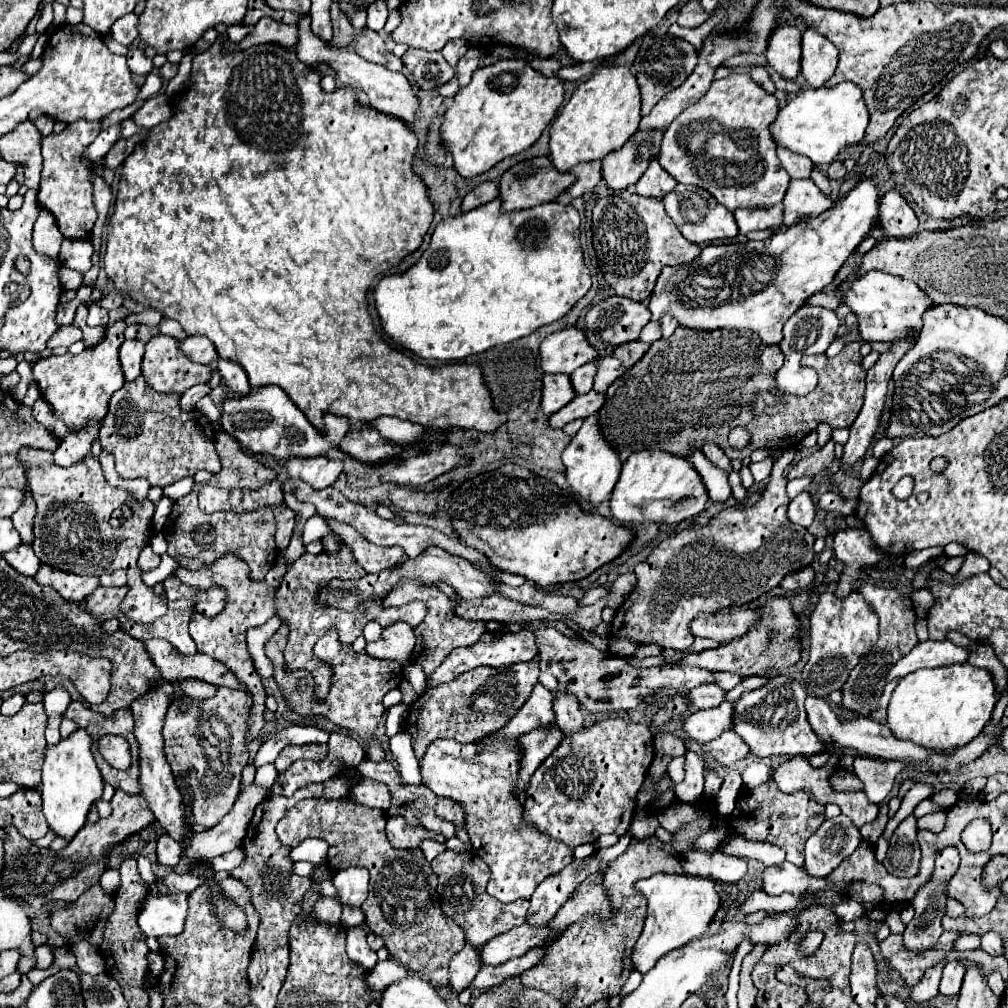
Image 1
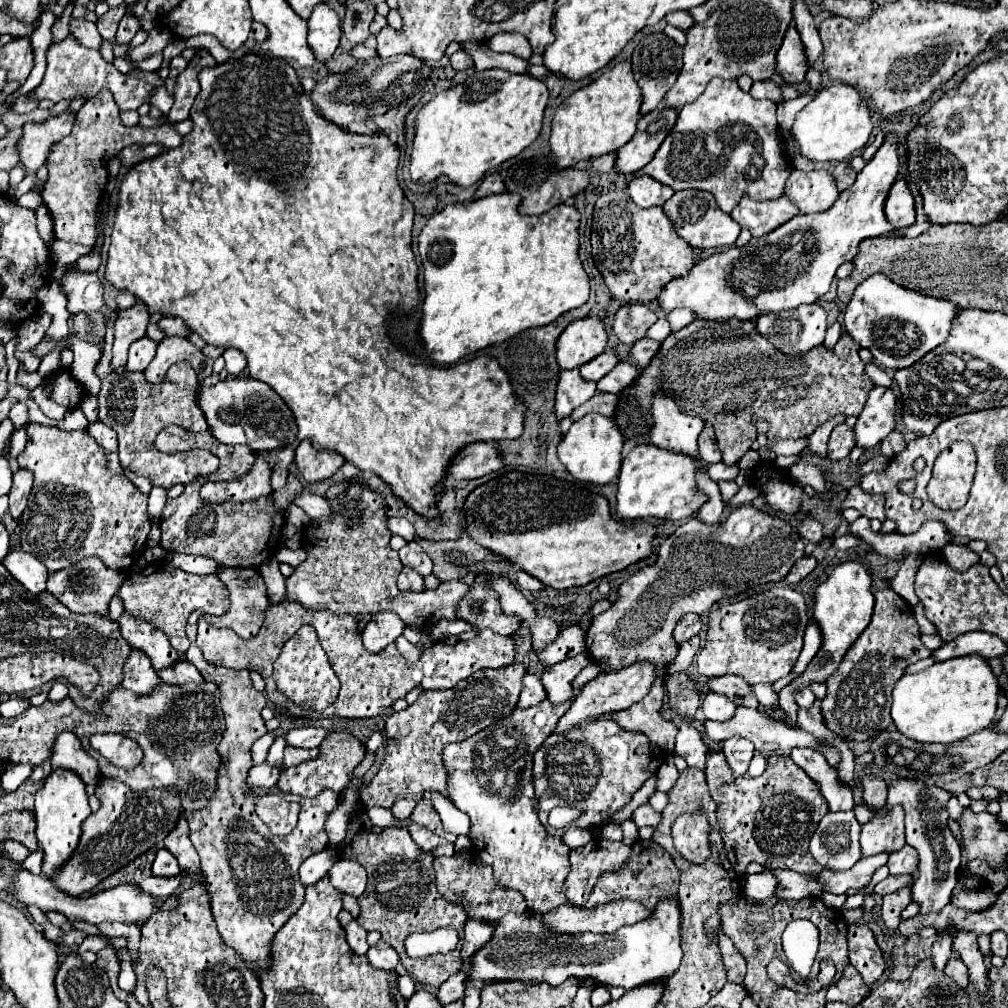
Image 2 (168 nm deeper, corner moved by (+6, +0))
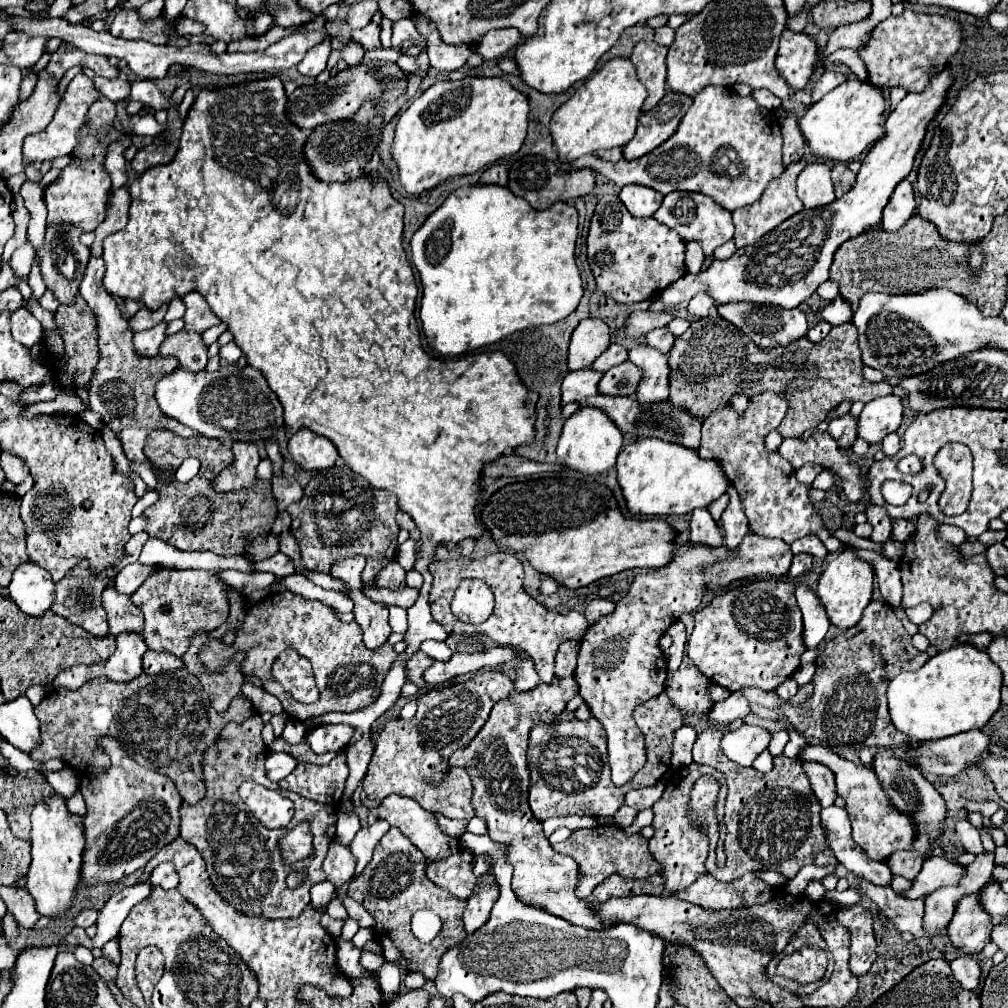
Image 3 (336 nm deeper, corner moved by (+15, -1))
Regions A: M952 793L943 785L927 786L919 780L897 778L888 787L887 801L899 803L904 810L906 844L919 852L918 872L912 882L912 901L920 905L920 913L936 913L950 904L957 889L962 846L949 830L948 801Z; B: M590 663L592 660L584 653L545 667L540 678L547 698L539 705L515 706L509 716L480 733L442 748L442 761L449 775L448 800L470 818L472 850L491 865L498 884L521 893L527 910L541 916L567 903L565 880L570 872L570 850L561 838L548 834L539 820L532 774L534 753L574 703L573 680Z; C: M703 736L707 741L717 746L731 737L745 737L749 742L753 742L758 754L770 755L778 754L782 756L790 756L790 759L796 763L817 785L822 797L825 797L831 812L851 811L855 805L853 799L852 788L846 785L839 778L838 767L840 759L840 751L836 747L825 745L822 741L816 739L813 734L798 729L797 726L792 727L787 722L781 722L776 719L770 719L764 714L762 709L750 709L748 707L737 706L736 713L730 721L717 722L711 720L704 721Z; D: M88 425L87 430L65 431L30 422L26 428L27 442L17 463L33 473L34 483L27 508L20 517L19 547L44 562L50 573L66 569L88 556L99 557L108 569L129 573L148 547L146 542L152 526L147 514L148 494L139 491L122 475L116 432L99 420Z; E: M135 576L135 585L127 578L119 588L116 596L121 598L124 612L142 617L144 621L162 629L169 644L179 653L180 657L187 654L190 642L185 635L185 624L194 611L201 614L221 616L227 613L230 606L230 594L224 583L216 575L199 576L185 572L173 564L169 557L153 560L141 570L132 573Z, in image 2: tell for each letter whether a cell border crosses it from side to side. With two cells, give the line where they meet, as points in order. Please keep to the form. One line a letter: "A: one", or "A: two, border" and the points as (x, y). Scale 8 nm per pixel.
A: one
B: two, border (548, 697), (548, 700), (553, 704), (564, 703), (572, 699)
C: two, border (790, 755), (789, 753), (795, 747), (812, 748), (830, 766), (835, 768)
D: two, border (87, 429), (88, 433), (105, 452), (107, 469), (110, 472), (121, 475)
E: one

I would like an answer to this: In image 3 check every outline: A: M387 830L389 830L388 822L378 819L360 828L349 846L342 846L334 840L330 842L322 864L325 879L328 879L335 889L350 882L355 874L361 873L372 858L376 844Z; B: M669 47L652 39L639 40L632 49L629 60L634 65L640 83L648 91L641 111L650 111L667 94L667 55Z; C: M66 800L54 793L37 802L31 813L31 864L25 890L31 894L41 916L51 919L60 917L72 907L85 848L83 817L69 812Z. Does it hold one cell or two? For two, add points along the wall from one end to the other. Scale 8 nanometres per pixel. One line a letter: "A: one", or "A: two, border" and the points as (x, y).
A: two, border (349, 846), (351, 854), (356, 861), (354, 869), (356, 873)
B: one
C: one

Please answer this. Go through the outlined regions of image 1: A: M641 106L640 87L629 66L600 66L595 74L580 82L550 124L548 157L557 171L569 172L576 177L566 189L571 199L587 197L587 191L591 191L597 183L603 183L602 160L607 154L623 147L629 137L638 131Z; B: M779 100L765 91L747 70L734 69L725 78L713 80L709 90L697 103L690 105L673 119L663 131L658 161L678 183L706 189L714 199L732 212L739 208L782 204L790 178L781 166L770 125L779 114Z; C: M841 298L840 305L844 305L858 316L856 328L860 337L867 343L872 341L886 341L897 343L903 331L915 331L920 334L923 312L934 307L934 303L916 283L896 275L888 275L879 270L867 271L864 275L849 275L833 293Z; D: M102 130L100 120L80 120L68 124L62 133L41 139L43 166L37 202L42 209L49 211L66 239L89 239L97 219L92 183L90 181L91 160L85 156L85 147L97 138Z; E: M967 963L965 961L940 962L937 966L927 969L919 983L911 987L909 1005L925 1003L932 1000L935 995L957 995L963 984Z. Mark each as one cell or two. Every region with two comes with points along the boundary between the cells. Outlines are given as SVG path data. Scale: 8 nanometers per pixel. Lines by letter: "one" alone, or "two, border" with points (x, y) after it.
A: two, border (601, 160), (588, 160), (575, 164), (569, 171)
B: one
C: one
D: one
E: two, border (946, 962), (941, 969), (938, 985), (939, 991)

